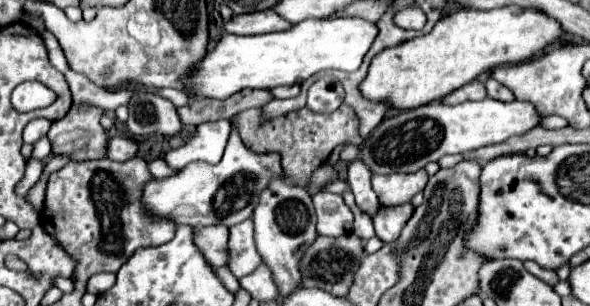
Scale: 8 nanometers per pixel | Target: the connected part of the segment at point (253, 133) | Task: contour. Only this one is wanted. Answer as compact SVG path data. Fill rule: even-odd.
M342 104L334 114L314 114L310 108L302 108L296 112L290 112L282 118L276 118L274 122L262 122L260 110L244 110L234 116L232 122L242 138L242 142L256 150L256 152L274 152L278 150L282 154L282 166L286 172L286 178L292 180L298 186L306 186L310 174L316 170L316 166L324 164L330 156L330 152L342 144L362 144L362 136L358 132L358 116L352 106Z

